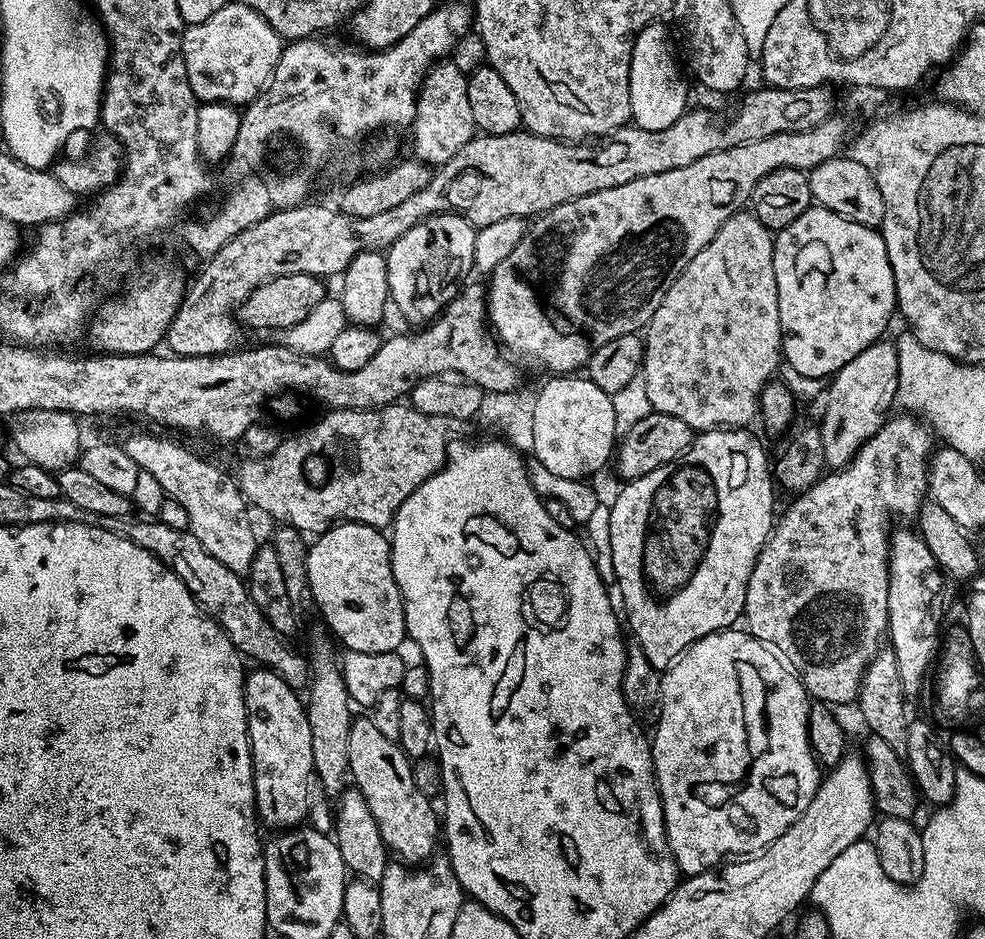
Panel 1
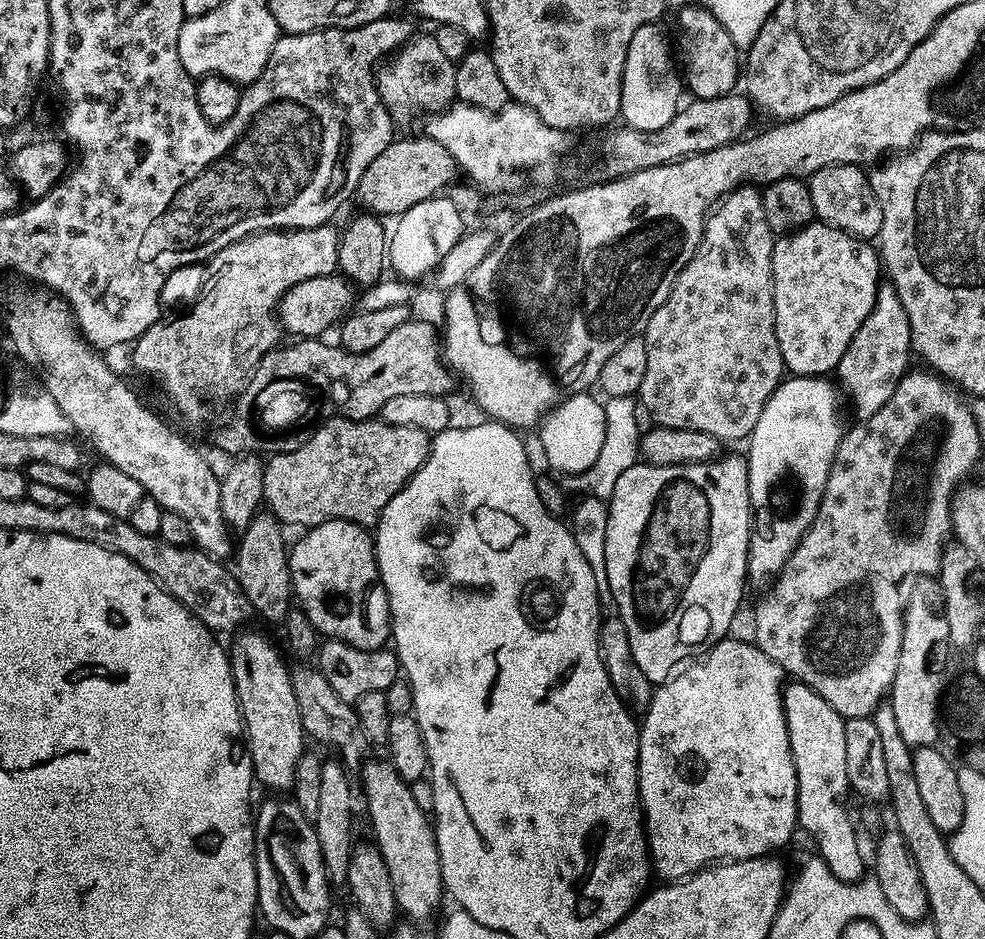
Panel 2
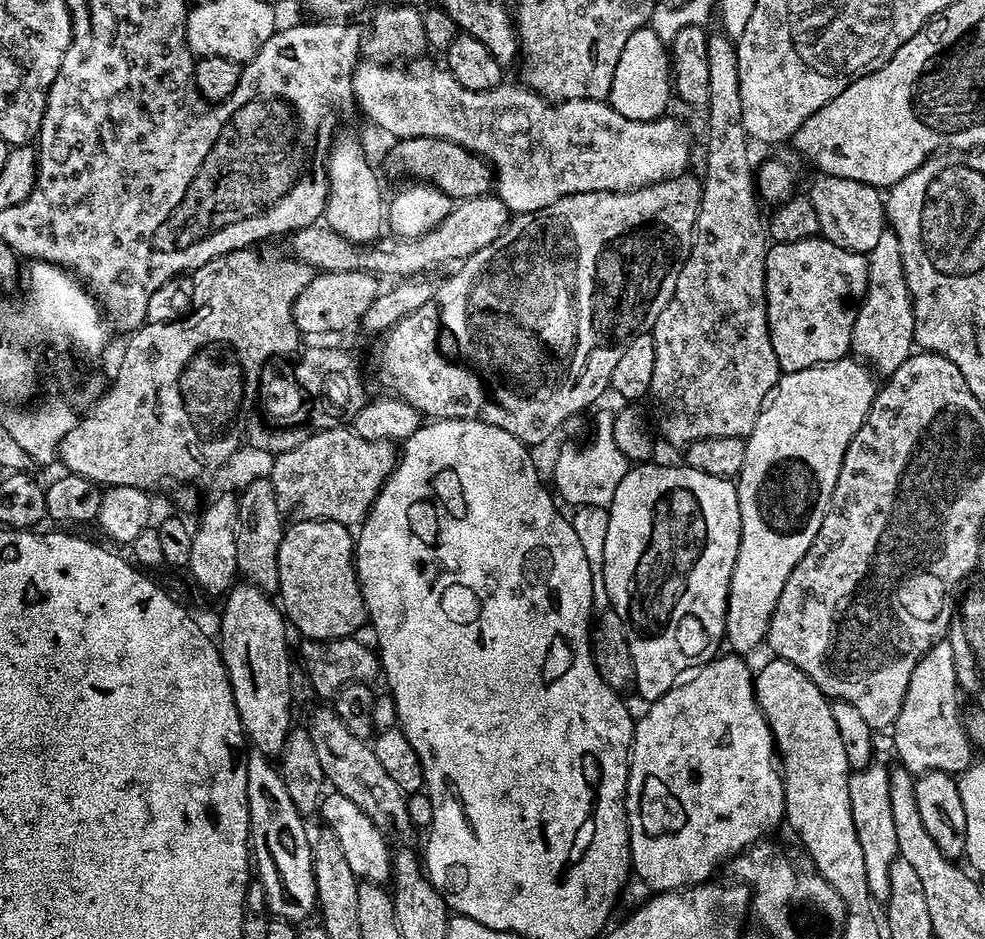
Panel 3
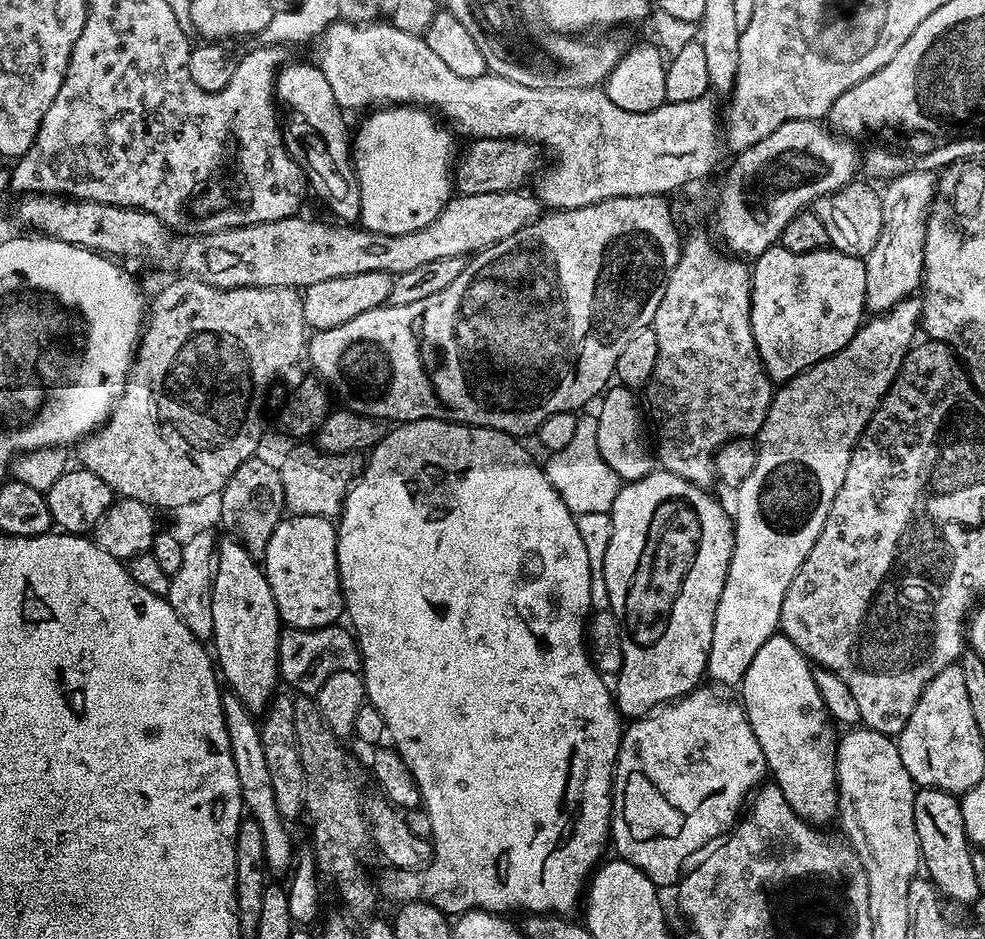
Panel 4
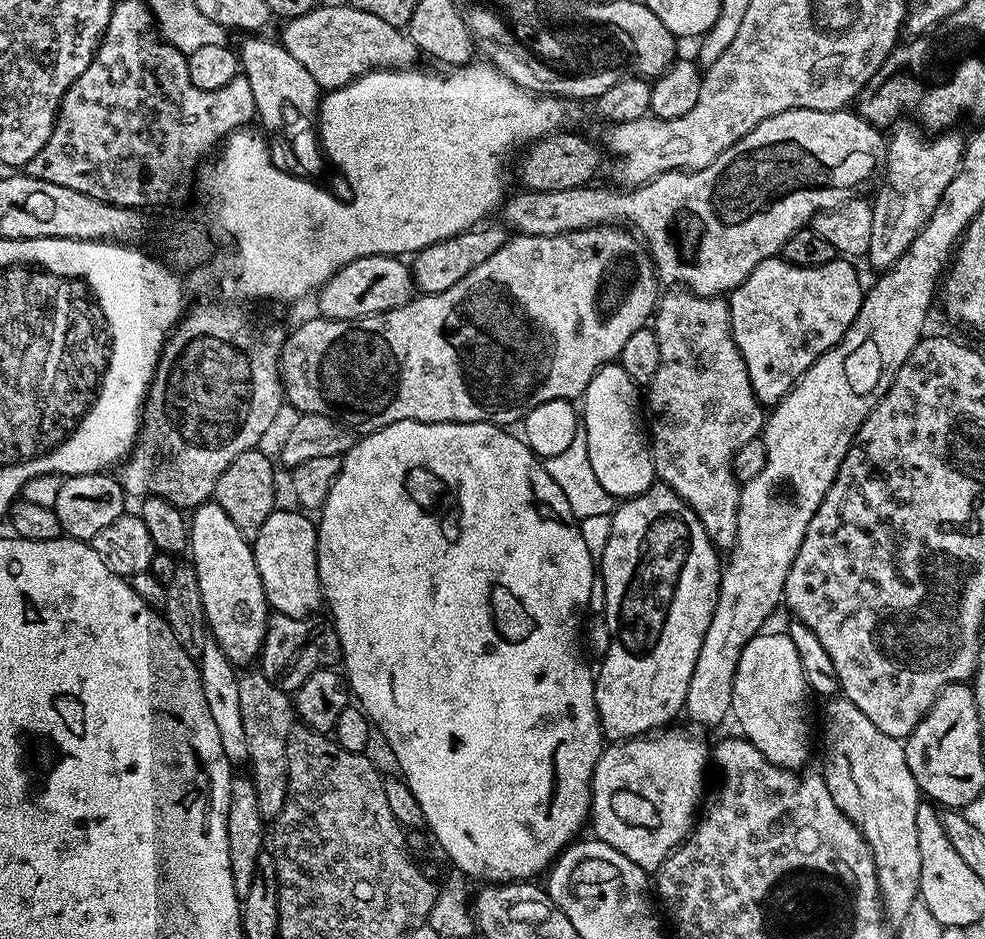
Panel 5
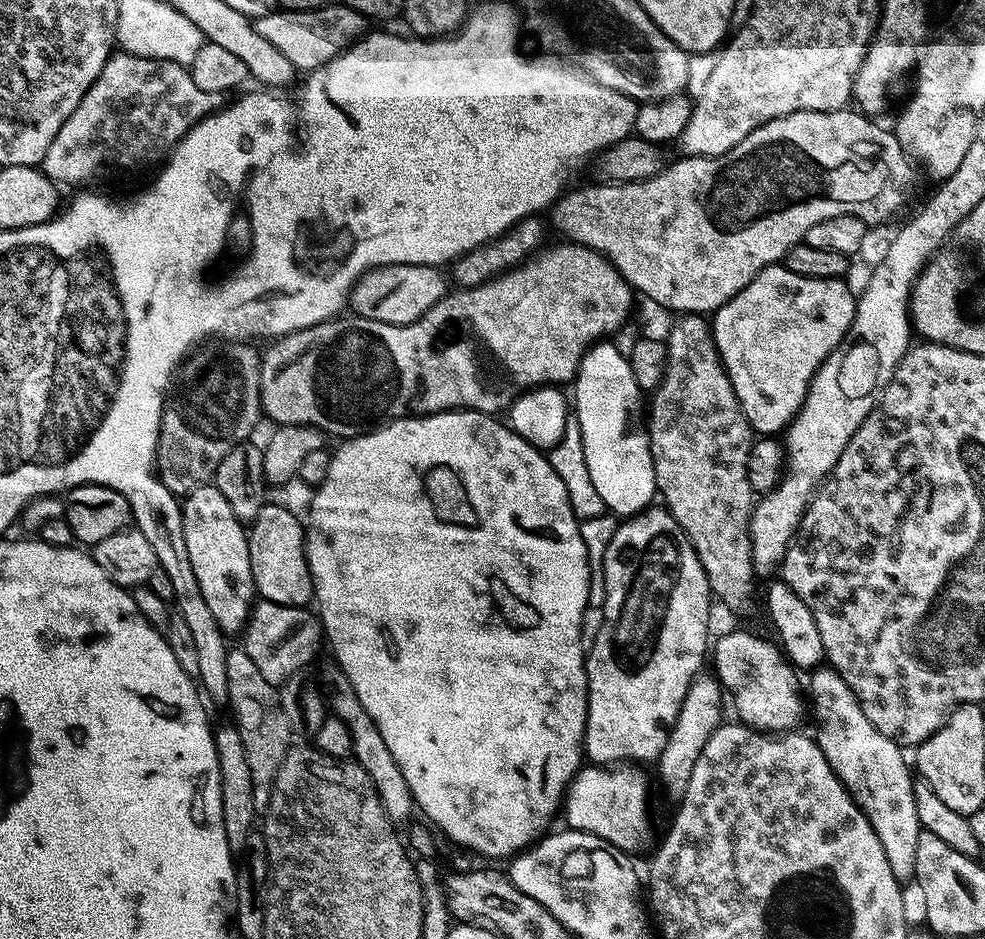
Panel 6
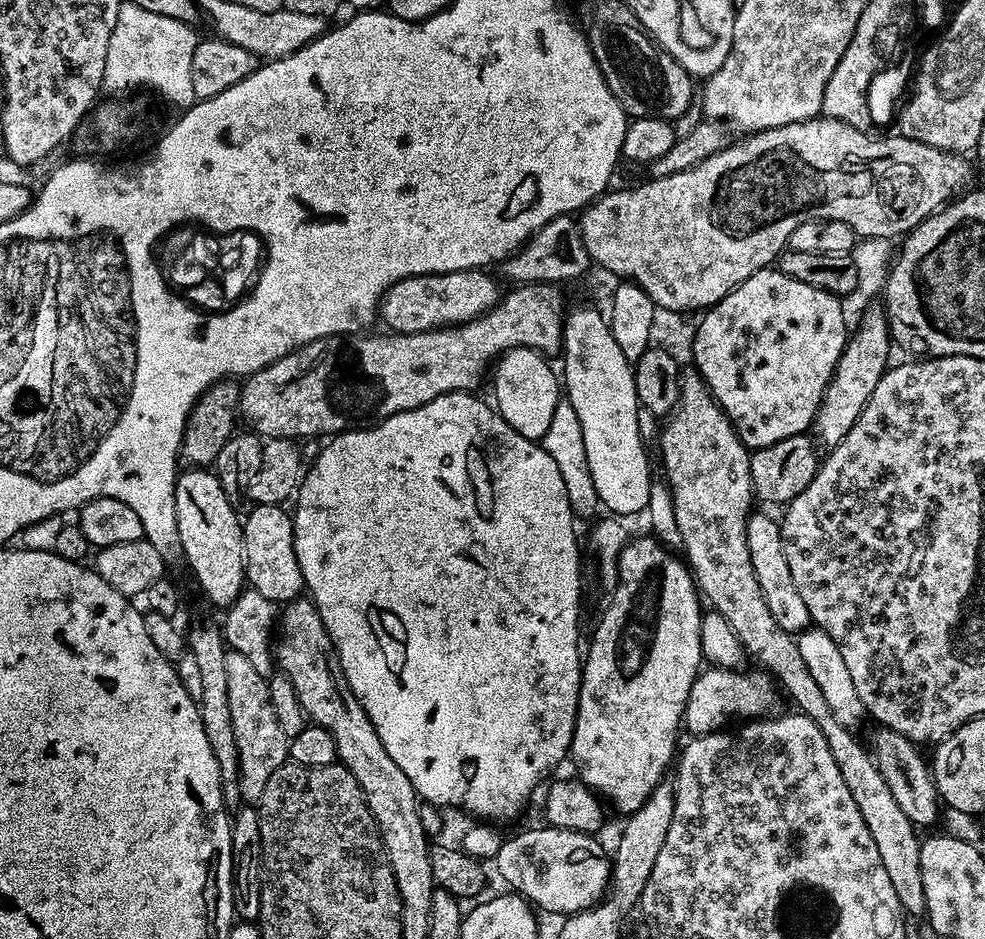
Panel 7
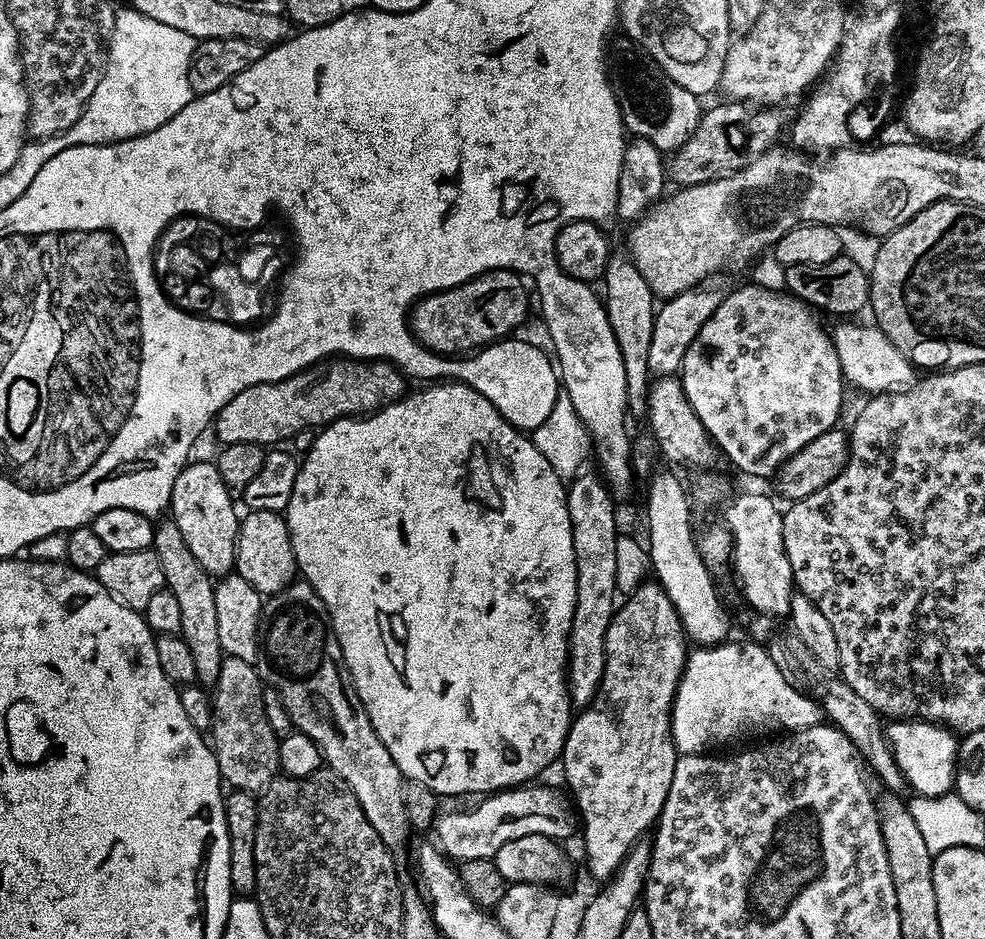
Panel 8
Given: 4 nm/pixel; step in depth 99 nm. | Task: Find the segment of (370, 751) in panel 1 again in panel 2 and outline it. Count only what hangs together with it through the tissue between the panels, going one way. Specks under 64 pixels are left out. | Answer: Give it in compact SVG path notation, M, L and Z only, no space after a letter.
M369 759L359 769L364 783L364 800L368 803L368 820L372 823L372 836L376 848L390 870L390 883L394 886L396 907L409 921L424 922L436 912L440 899L446 893L442 882L442 866L438 858L436 830L429 813L423 812L414 802L409 781L403 780L394 770L391 760Z

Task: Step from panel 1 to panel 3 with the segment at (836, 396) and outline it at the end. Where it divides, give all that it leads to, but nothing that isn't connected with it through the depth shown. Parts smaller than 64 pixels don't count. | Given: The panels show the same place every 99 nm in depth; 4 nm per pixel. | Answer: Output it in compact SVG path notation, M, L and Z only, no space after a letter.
M885 230L874 250L867 253L867 258L868 285L864 299L856 309L850 352L853 357L871 365L881 377L887 378L894 374L894 370L898 370L898 366L902 366L902 362L906 362L906 358L912 356L916 344L916 319L912 309L912 295L906 286L902 246L899 245L896 233Z

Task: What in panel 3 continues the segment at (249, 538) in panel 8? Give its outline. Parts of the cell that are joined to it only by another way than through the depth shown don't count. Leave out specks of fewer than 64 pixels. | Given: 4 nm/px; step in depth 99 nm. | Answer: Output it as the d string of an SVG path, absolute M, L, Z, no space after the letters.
M297 520L289 523L284 529L284 537L282 542L278 546L278 582L280 583L278 589L278 600L282 605L282 611L286 617L287 623L291 625L293 629L297 628L301 633L301 637L310 640L337 640L343 636L349 638L355 637L356 632L360 627L365 627L366 621L368 620L368 608L364 605L364 595L360 589L360 581L356 578L356 546L354 543L354 536L351 532L349 525L339 524L333 520Z

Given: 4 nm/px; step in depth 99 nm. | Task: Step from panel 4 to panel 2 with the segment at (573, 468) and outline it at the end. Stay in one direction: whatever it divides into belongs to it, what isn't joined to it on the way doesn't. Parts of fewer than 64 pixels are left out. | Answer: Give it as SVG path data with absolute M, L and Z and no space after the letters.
M609 396L603 401L605 410L605 441L598 458L588 470L576 475L565 475L563 477L564 488L568 492L580 492L585 497L593 496L596 499L609 501L614 494L614 486L618 486L618 478L626 474L641 459L640 438L642 427L640 420L636 417L638 404L630 396Z

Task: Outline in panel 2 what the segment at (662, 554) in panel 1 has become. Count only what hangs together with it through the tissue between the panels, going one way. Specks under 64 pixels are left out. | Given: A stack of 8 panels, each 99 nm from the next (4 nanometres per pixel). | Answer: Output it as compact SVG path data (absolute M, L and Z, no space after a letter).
M724 454L717 459L707 460L704 464L654 464L647 469L649 472L644 472L643 467L645 468L643 463L637 462L633 468L626 470L626 474L618 478L618 486L614 486L611 500L607 501L609 524L606 526L605 542L606 578L609 579L615 611L626 626L626 634L630 634L630 654L634 654L634 662L638 662L638 670L646 674L653 686L659 686L677 671L678 666L731 633L728 631L744 600L744 588L746 589L748 579L748 547L754 531L754 521L748 489L748 461L743 455Z

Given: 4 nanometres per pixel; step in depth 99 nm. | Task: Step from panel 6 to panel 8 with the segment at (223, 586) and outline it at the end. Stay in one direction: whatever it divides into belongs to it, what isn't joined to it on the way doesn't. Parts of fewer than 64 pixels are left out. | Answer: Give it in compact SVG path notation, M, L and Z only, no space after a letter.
M189 462L184 465L184 469L178 474L178 478L174 482L172 487L172 503L170 505L171 519L175 520L178 530L182 530L182 538L186 538L186 546L190 546L190 554L194 554L194 558L198 558L198 562L202 566L202 570L206 570L208 575L213 578L219 578L228 575L233 571L236 562L236 536L240 533L240 520L238 515L236 516L236 508L232 505L233 493L222 482L222 478L218 474L215 463L208 462L208 464L195 464L195 462Z

